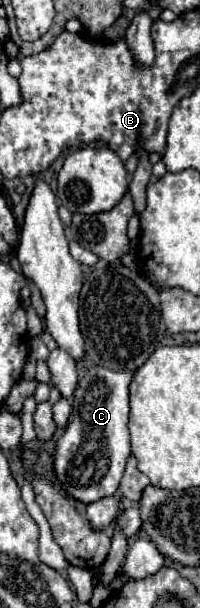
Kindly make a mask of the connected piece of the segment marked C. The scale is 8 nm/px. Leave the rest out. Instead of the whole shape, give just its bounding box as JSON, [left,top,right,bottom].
[53,366,133,504]

